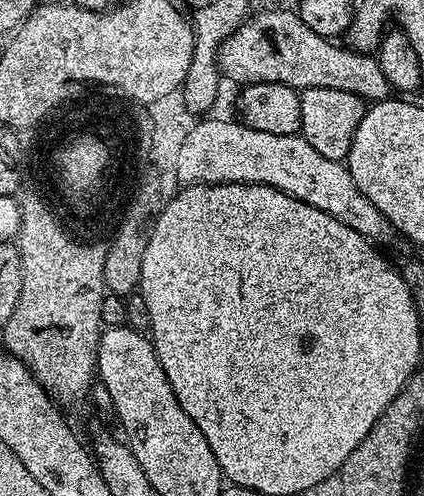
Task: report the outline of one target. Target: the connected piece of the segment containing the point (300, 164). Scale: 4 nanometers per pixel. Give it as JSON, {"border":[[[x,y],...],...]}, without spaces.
{"border":[[[213,117],[202,118],[205,119],[202,123],[201,120],[194,122],[193,128],[183,141],[183,147],[179,152],[178,184],[258,183],[267,185],[303,201],[307,205],[315,205],[315,209],[323,209],[323,213],[343,221],[343,225],[355,229],[355,233],[359,233],[374,245],[389,243],[392,239],[398,238],[398,233],[391,225],[391,221],[387,221],[387,217],[383,217],[383,213],[379,213],[379,209],[375,209],[375,205],[371,205],[371,201],[367,201],[367,197],[363,197],[359,185],[355,185],[348,166],[342,160],[323,157],[323,153],[311,149],[311,145],[300,134],[259,133],[232,118],[230,118],[231,120],[209,118]]]}

